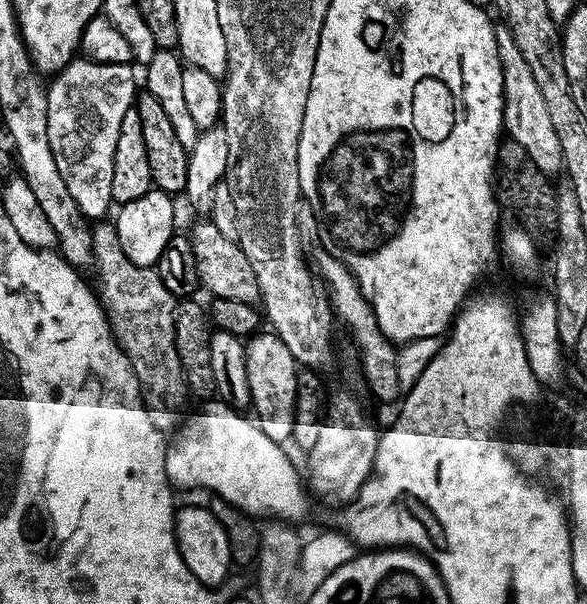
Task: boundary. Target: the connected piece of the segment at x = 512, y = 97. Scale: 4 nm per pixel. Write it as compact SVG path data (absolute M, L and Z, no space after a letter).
M502 24L495 26L495 39L497 40L498 60L502 66L504 129L512 141L521 144L543 175L555 178L564 169L563 156L561 144L550 122L549 111L546 109L545 100L542 99L542 93L534 82L529 64L521 55L521 50L517 48L516 41L513 40L512 33L509 32L507 26Z

